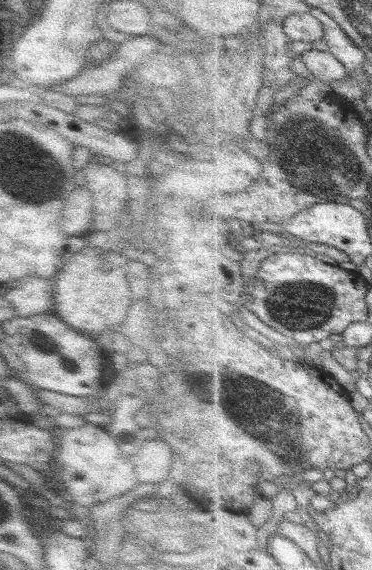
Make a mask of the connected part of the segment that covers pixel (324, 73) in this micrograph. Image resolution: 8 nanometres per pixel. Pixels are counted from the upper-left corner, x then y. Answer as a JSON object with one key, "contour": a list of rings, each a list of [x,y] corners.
{"contour":[[[312,48],[310,51],[305,51],[302,58],[307,68],[312,72],[312,77],[325,83],[344,81],[349,75],[347,66],[330,51]]]}

